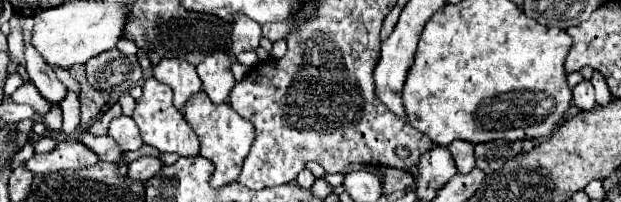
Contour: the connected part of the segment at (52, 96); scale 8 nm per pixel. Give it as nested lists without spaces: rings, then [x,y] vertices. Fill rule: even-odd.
[[[18,17],[18,19],[20,19],[22,31],[24,31],[24,41],[26,41],[26,71],[30,75],[30,81],[36,85],[36,89],[40,91],[40,95],[44,99],[58,105],[66,97],[66,87],[58,81],[54,71],[38,57],[38,53],[34,53],[34,49],[30,49],[30,33],[32,33],[34,23],[26,17]]]

